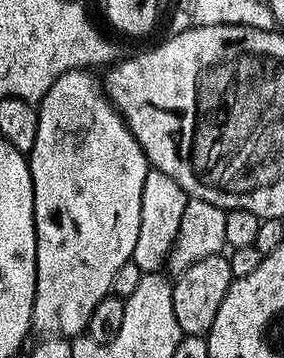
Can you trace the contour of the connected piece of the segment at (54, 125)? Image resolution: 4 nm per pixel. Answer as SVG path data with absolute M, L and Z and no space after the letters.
M73 68L71 72L60 74L56 82L43 94L38 109L38 129L36 130L36 146L28 154L30 177L34 187L34 237L36 238L36 294L32 306L32 328L35 333L47 336L64 336L78 338L88 326L88 318L92 318L92 310L96 310L96 302L111 295L112 278L116 278L116 270L130 260L132 250L136 246L136 234L140 234L140 194L144 194L144 178L148 171L148 161L140 142L130 133L130 127L122 119L117 108L110 102L110 97L98 85L93 71Z

